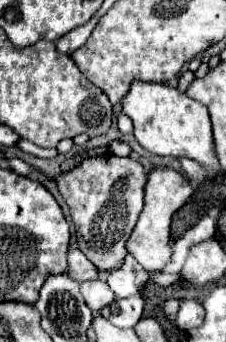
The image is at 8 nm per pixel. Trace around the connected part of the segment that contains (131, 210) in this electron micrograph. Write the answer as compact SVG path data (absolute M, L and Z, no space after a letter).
M112 153L102 155L102 157L90 157L84 159L80 165L76 165L74 169L60 173L56 177L56 185L60 195L64 197L66 205L70 207L70 215L76 227L76 241L80 251L98 267L98 271L112 271L116 267L122 265L126 253L126 239L130 237L138 215L144 207L142 199L144 199L144 185L148 179L148 171L144 169L144 165L140 161L134 161L130 157L116 157Z

